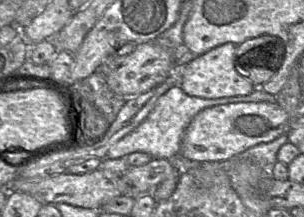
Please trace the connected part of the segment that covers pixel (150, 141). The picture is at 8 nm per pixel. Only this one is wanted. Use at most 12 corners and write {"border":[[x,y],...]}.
{"border":[[173,87],[106,157],[180,153],[199,112],[217,105],[277,102],[261,88],[245,96],[205,99]]}

